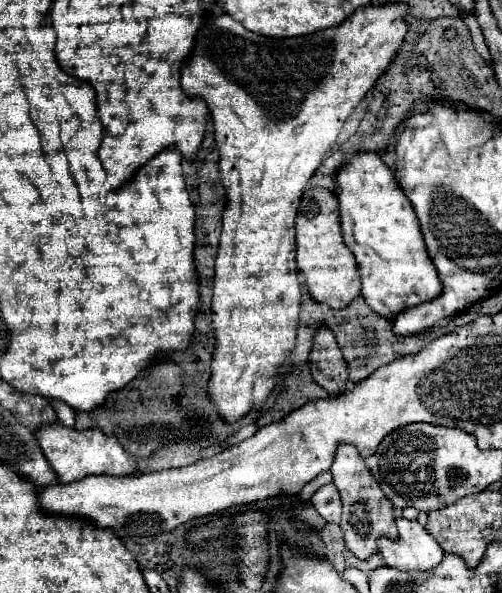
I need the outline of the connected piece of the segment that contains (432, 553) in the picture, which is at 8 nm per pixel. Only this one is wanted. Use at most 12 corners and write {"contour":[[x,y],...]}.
{"contour":[[397,520],[399,540],[379,552],[397,570],[435,570],[443,548],[415,520]]}

